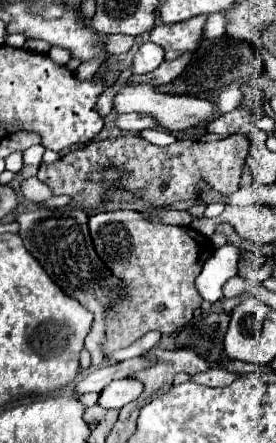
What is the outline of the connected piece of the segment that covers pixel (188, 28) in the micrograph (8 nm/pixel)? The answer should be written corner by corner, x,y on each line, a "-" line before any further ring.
196,16
186,22
156,26
150,32
150,40
164,48
166,60
176,60
178,56
192,52
200,46
206,20
208,20
208,16

